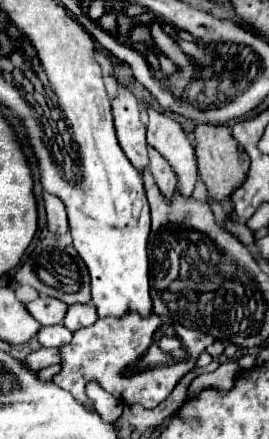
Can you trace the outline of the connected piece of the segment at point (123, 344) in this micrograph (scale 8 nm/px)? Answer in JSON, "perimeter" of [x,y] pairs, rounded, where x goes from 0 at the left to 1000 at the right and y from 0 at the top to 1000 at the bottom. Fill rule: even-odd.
{"perimeter":[[[476,713],[454,727],[431,722],[387,722],[364,727],[349,740],[320,745],[320,749],[290,749],[275,759],[275,772],[238,786],[230,795],[230,845],[216,854],[201,854],[201,872],[245,891],[260,891],[297,918],[312,918],[320,927],[342,918],[320,904],[312,877],[327,863],[364,863],[364,872],[416,895],[424,904],[454,904],[468,913],[468,923],[491,918],[520,918],[543,932],[580,927],[595,913],[610,913],[639,886],[654,882],[654,872],[721,841],[736,809],[803,777],[803,768],[788,768],[781,759],[751,759],[751,754],[721,754],[721,749],[691,749],[669,736],[647,736],[654,745],[654,763],[684,777],[699,818],[677,827],[647,827],[647,831],[595,831],[595,836],[535,836],[528,813],[550,800],[550,790],[572,781],[572,759],[602,745],[602,722],[587,718],[558,718],[550,727],[528,727],[506,713]]]}

